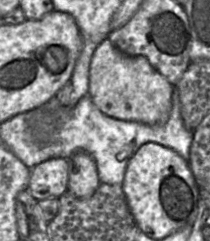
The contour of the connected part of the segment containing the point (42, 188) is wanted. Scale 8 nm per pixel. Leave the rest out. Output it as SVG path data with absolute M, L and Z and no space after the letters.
M51 158L31 169L28 189L37 200L59 198L68 189L69 162Z

